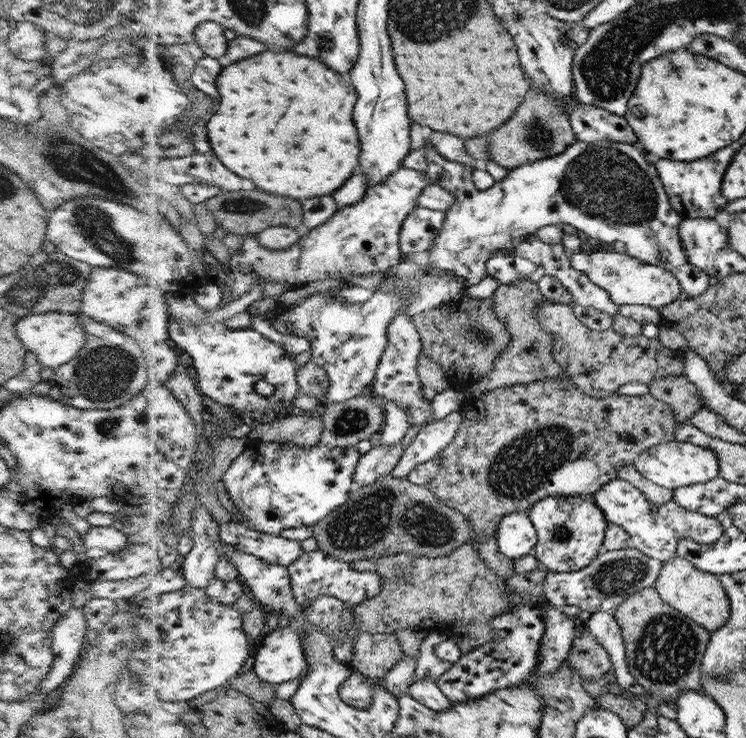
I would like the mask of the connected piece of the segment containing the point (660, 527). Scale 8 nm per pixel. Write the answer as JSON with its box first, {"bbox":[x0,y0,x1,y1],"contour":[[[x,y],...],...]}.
{"bbox":[593,478,723,563],"contour":[[[620,478],[607,482],[593,495],[595,502],[607,515],[608,522],[622,526],[631,535],[630,546],[663,563],[677,556],[678,544],[682,538],[692,538],[694,542],[708,545],[723,535],[723,526],[716,517],[700,514],[700,511],[690,511],[674,499],[658,506],[657,512],[651,512],[650,501],[644,493]]]}

